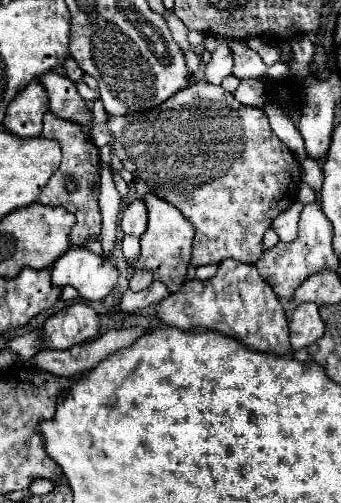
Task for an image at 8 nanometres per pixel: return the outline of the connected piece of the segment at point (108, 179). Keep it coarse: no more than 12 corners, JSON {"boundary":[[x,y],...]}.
{"boundary":[[101,167],[101,245],[115,247],[121,197],[109,167]]}

